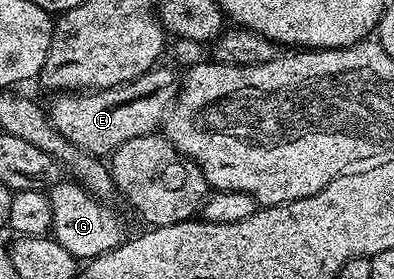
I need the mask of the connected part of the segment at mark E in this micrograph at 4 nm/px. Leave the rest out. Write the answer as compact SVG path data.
M156 66L145 75L129 81L127 84L118 84L112 88L101 88L98 90L67 90L57 97L51 108L49 115L51 124L64 136L73 146L77 146L81 151L89 153L91 156L100 158L110 157L112 152L121 146L121 142L129 142L129 138L141 138L150 136L162 125L169 109L174 105L178 94L180 81L177 79L177 72L174 67L163 68Z

